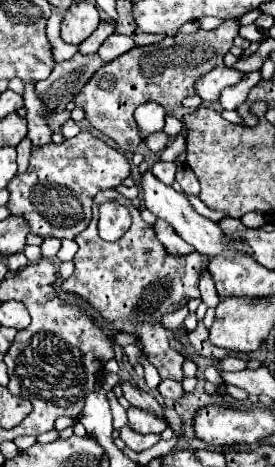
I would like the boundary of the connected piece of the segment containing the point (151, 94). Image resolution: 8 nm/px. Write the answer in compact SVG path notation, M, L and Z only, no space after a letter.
M224 20L212 32L188 34L192 44L188 42L188 36L172 36L164 38L160 44L132 48L132 52L118 56L94 72L74 102L86 110L86 120L96 130L110 136L120 148L124 148L124 152L136 152L140 140L134 136L134 110L144 102L158 102L170 114L178 110L184 98L194 96L192 84L204 76L204 72L222 64L224 54L232 48L234 40L228 36L236 36L238 28L238 20Z

